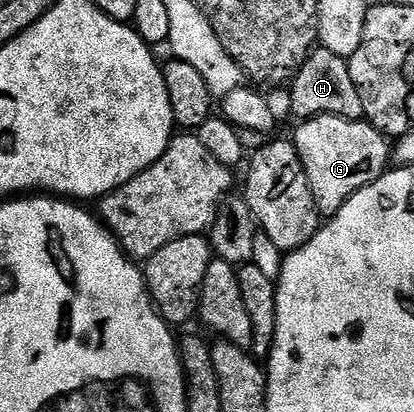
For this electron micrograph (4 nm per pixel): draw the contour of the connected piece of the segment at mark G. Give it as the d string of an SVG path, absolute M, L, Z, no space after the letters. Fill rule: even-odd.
M317 115L296 124L297 132L291 135L291 141L297 147L315 205L322 217L332 217L359 189L371 185L380 175L384 175L391 163L391 143L380 131L376 131L368 121L344 119L334 115Z

